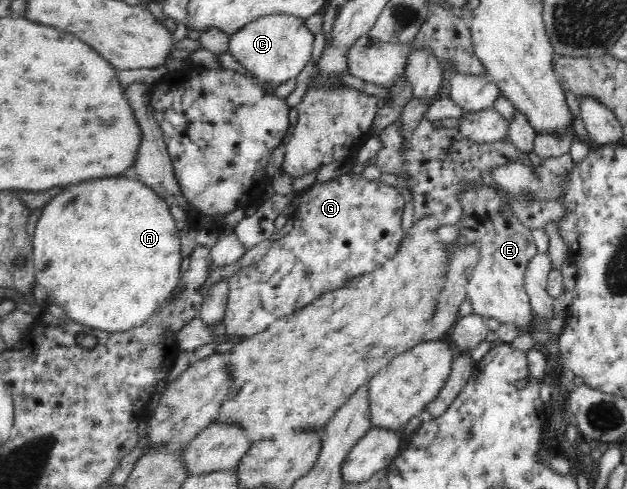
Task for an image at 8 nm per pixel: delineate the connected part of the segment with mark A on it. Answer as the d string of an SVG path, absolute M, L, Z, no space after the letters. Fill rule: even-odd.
M119 177L97 179L97 181L87 181L81 185L71 185L57 197L53 197L49 203L42 208L41 219L33 233L32 249L35 257L35 279L43 287L47 287L47 296L50 302L62 307L64 313L77 323L93 329L115 333L115 331L127 331L132 327L141 327L159 309L164 305L167 299L171 298L175 286L179 283L181 275L181 235L175 224L175 219L169 211L169 202L164 200L153 188L145 185L139 179L129 180L128 178Z

